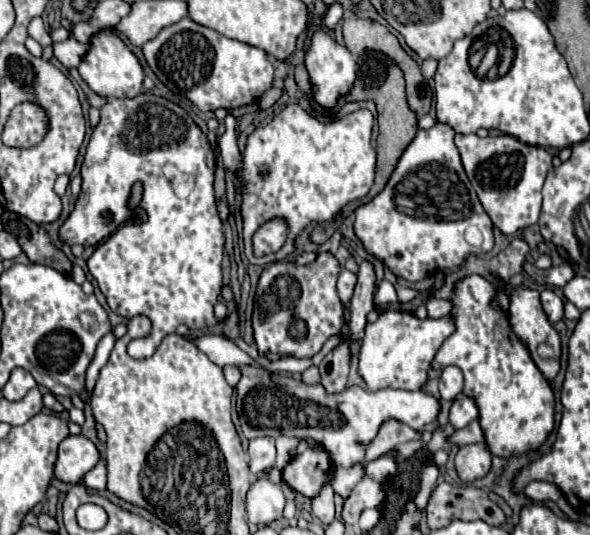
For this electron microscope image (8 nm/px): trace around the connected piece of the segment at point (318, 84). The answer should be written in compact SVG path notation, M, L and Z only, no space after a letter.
M319 31L311 39L305 65L309 71L311 83L313 83L313 100L315 103L326 111L336 110L339 97L350 91L353 81L357 78L357 64L353 61L351 53L343 45L337 45L331 33Z

